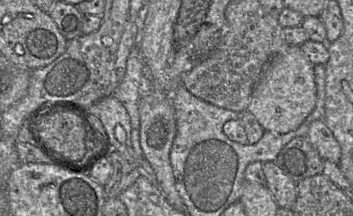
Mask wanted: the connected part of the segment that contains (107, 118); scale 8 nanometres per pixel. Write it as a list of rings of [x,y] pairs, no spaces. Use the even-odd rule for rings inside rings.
[[[107,96],[89,106],[88,111],[97,117],[111,144],[111,150],[118,152],[154,186],[158,186],[156,174],[145,158],[138,158],[131,144],[130,117],[118,99]]]

